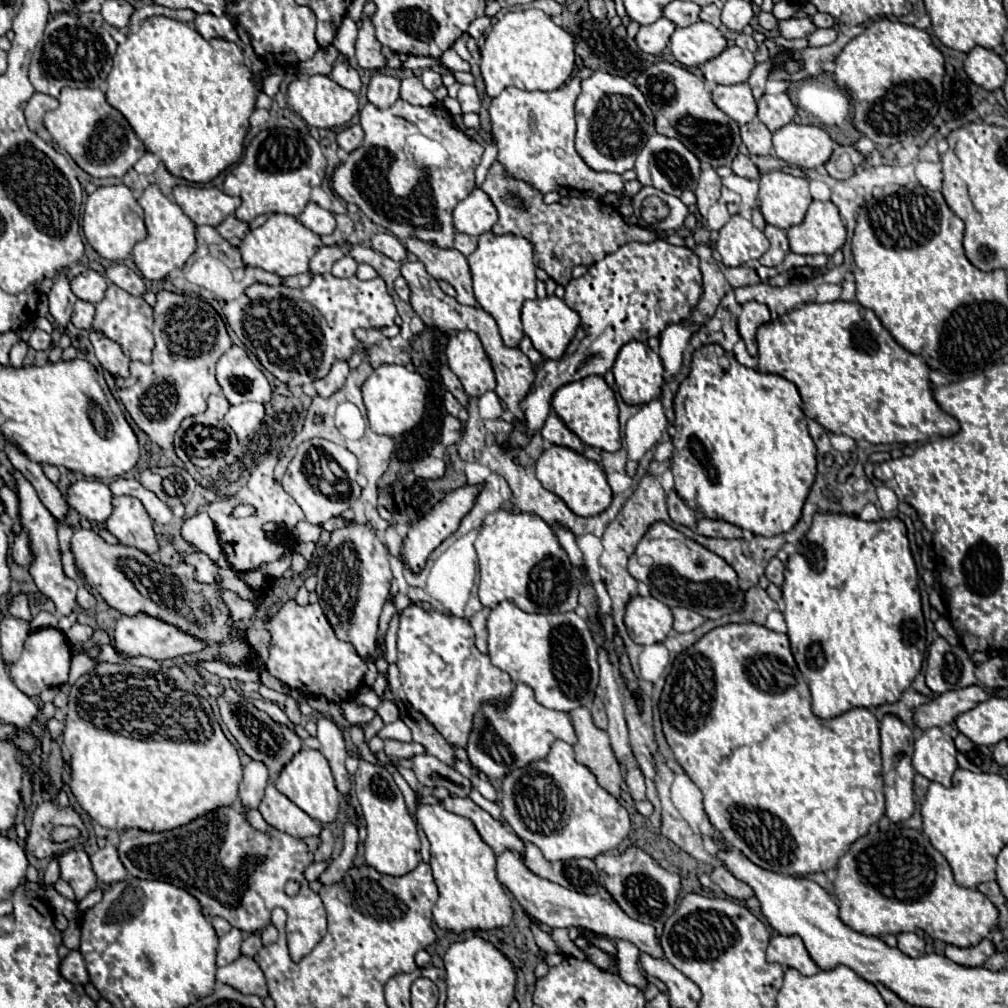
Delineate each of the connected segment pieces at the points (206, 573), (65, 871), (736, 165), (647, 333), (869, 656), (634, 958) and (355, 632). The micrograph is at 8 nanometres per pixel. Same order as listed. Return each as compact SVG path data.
M193 552L193 554L187 556L185 562L195 566L197 580L201 580L201 582L217 582L217 566L205 554Z
M71 850L69 854L59 856L61 878L73 888L75 900L81 902L89 892L97 888L97 878L91 870L89 856L83 850Z
M739 154L735 160L733 160L733 172L737 176L743 176L743 178L749 178L749 180L759 180L759 170L757 166L753 164L753 160L749 156L743 156Z
M659 238L651 244L623 244L617 252L589 266L587 274L571 280L565 286L565 304L581 316L579 330L567 346L563 358L545 360L537 378L521 402L525 412L525 426L517 426L511 434L513 446L525 446L529 436L539 430L551 412L551 396L565 384L583 380L587 376L605 376L619 352L631 340L647 342L655 338L669 324L679 324L691 316L703 296L703 274L699 256L687 246L671 246Z
M817 514L813 518L809 532L797 544L797 554L787 560L781 592L787 636L795 662L809 684L815 716L829 720L853 708L893 704L911 686L925 656L925 618L918 582L907 528L899 518L879 522L863 522L843 514Z
M619 940L619 942L617 942L617 952L619 952L617 974L621 976L621 980L643 990L645 984L647 984L647 980L643 978L641 968L637 966L637 964L639 964L639 948L633 946L633 944L627 942L627 940Z
M351 524L331 532L331 540L317 564L315 592L319 596L319 606L323 608L323 614L327 616L335 636L353 644L359 656L369 656L371 662L375 662L377 626L381 608L391 588L391 580L393 574L389 568L389 552L367 524Z

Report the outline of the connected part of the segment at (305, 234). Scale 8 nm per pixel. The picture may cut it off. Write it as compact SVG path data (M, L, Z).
M273 214L267 218L267 222L255 230L251 230L241 240L241 256L247 266L255 266L267 272L273 272L281 278L297 276L309 270L309 260L317 252L317 236L305 228L299 220L295 220L289 214Z

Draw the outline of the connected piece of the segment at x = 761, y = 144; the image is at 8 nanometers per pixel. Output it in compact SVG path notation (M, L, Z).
M753 120L745 126L741 126L741 138L743 138L743 144L747 146L747 150L755 156L761 156L761 154L771 154L771 132L769 128L759 122L759 120Z

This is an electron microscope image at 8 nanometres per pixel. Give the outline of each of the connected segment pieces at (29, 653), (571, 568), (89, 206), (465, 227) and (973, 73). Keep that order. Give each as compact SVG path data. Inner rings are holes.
M39 628L29 634L21 658L9 666L9 672L11 680L21 692L25 692L27 696L39 696L45 688L61 686L67 682L69 662L71 662L71 646L65 634L57 628Z
M499 510L497 518L491 526L483 526L475 540L475 550L479 558L479 600L487 608L495 608L499 602L507 600L529 614L543 612L569 612L577 608L579 596L579 580L581 572L575 564L571 564L567 552L561 548L553 530L535 514L519 512L509 514Z
M123 184L97 188L85 202L83 232L87 242L101 258L111 262L127 260L131 256L131 248L143 240L143 236L147 236L147 228L143 228L143 208L139 208L133 192Z
M473 188L473 192L457 204L453 210L453 224L457 232L479 236L493 228L497 222L497 210L489 196L481 188Z
M973 48L967 54L965 60L965 72L971 78L971 82L975 82L977 86L993 92L997 88L1003 88L1005 80L1007 80L1007 68L1003 64L1003 60L987 48Z

